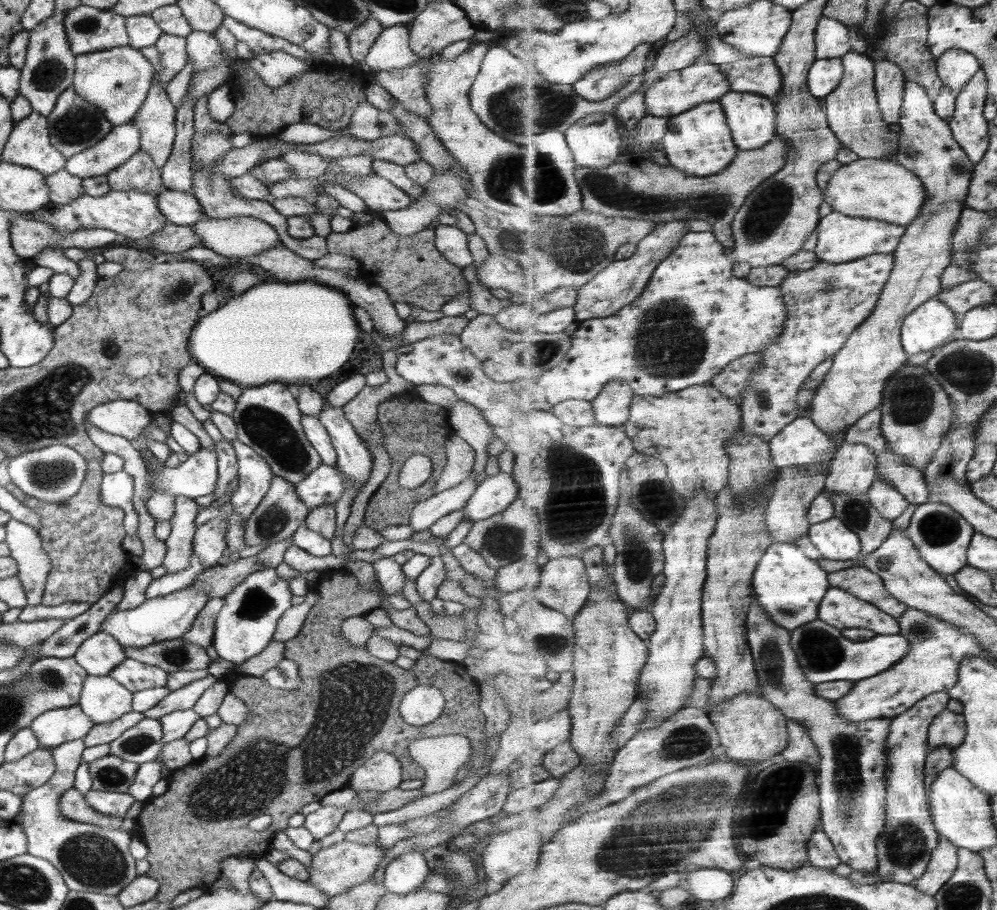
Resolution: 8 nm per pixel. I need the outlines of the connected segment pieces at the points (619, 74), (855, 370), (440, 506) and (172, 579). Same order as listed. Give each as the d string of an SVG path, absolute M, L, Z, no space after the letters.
M654 43L641 44L628 58L618 64L601 66L589 72L584 79L574 85L578 94L596 101L614 96L634 76L646 73L646 62L652 52L652 46Z
M908 81L907 83L905 106L903 106L899 128L901 151L896 160L921 177L929 192L928 200L921 215L914 223L908 225L908 230L902 238L900 246L894 252L896 264L893 267L893 275L881 294L876 312L860 328L857 328L846 347L836 354L836 358L833 359L834 367L826 378L825 384L817 392L814 410L809 415L824 432L831 436L846 434L847 429L849 430L858 421L864 419L866 415L870 415L870 412L881 408L890 378L898 373L902 366L909 363L911 355L906 352L903 344L904 323L918 307L937 297L938 293L943 290L946 272L953 263L957 228L961 224L963 212L968 207L970 189L973 186L974 173L977 170L977 164L956 140L951 123L937 113L937 105L929 97L926 87L917 82Z
M472 472L461 484L417 502L409 522L412 530L414 532L428 530L436 520L446 516L446 513L462 509L479 485L474 481L474 476L476 475Z
M190 555L188 568L173 573L164 573L161 577L153 578L146 589L146 598L166 596L170 593L182 590L193 584L193 580L204 570L200 557Z

